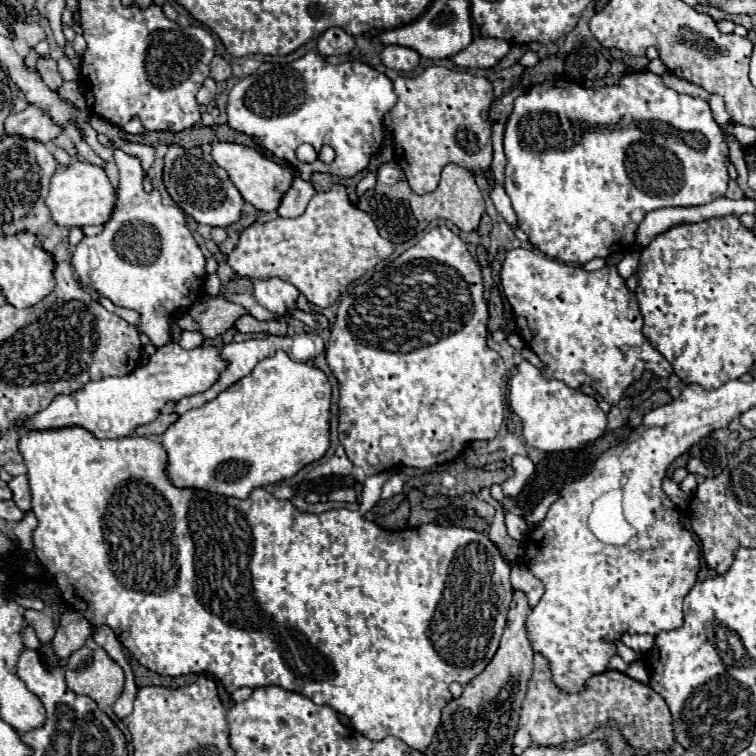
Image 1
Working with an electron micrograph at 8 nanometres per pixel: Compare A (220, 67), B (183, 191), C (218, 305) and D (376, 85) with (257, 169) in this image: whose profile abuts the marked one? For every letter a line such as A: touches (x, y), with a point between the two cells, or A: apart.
A: apart
B: touches (228, 176)
C: apart
D: touches (285, 163)

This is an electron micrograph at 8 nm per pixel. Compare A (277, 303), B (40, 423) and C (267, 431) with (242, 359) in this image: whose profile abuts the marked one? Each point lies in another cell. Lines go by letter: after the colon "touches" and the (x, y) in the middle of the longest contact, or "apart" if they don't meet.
A: apart
B: touches (214, 383)
C: touches (234, 383)

